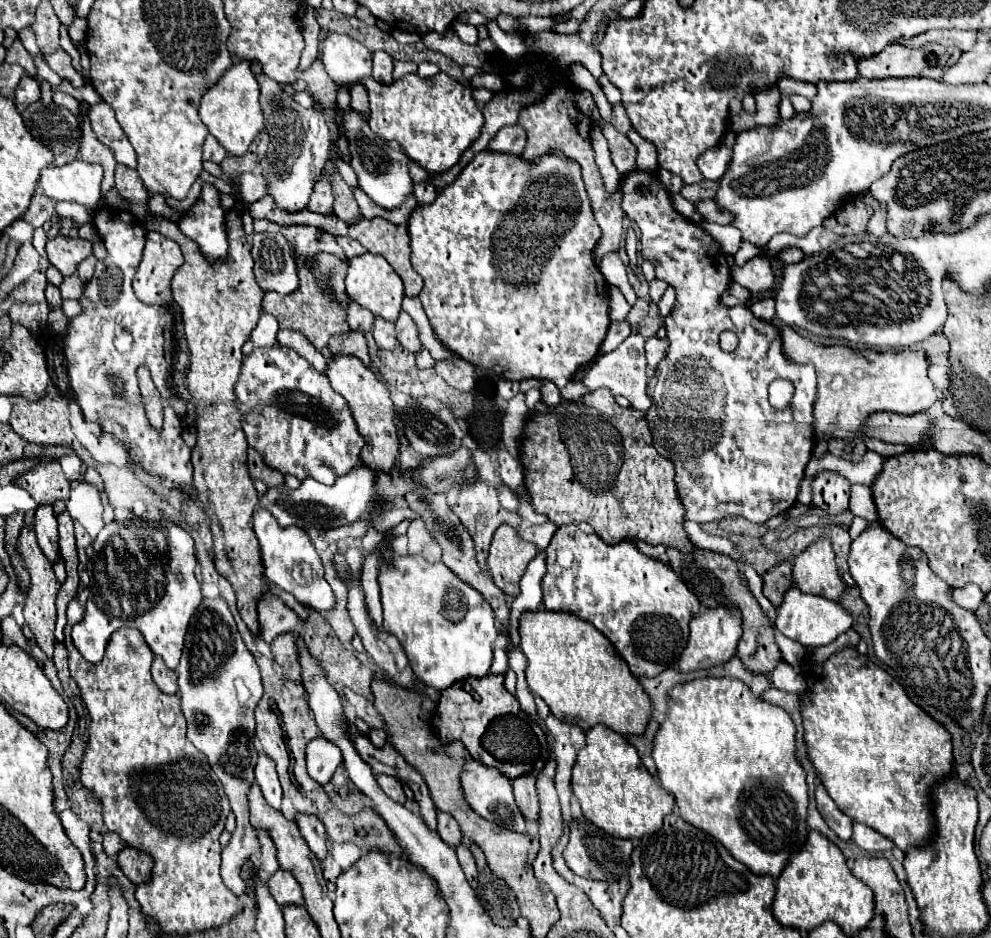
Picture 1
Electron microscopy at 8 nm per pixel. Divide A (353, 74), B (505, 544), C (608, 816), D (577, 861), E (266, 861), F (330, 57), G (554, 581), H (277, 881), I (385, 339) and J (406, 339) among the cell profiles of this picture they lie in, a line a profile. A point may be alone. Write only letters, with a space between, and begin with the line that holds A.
A F
B
C
D
E
G
H
I
J

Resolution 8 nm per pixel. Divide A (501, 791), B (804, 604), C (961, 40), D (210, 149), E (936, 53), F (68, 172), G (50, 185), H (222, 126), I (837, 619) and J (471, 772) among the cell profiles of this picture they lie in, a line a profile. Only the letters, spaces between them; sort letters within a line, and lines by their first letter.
A J
B I
C
D
E
F G
H

